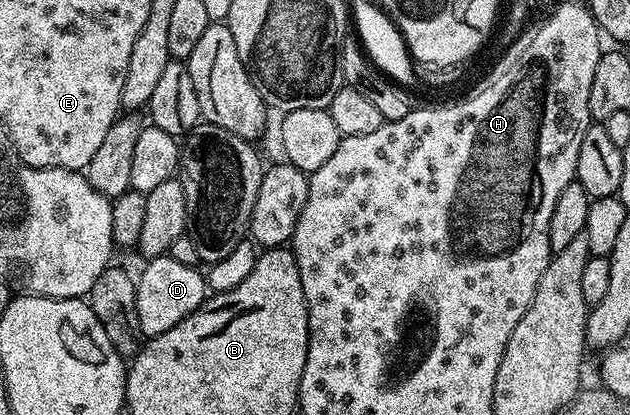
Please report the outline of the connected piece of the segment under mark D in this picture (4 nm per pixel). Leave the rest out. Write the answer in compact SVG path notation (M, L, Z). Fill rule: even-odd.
M171 256L150 258L143 263L144 271L136 278L136 307L140 333L145 339L157 338L162 332L170 332L176 324L186 320L206 300L206 278L197 267L178 264Z

